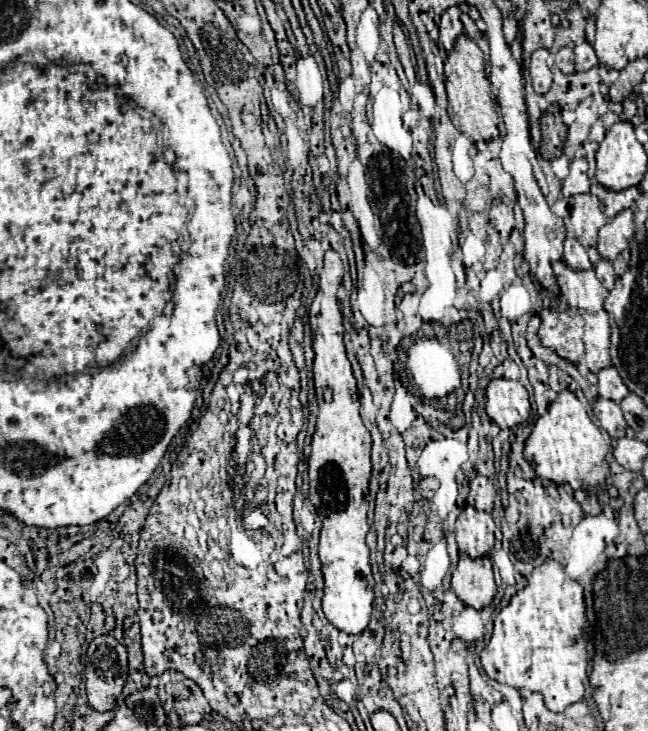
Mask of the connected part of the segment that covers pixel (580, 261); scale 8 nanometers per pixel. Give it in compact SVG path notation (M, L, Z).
M572 238L564 240L562 260L568 268L574 268L574 270L590 270L592 268L592 264L588 260L588 254L586 254L586 248L580 242L572 240Z

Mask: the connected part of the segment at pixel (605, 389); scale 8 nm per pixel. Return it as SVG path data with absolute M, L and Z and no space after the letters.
M614 366L598 372L598 392L602 398L614 400L614 402L622 402L630 394L630 390L622 382L622 378Z

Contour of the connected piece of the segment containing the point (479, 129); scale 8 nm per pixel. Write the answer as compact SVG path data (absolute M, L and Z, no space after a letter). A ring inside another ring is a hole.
M466 34L458 36L454 50L444 62L444 80L448 92L448 114L454 126L475 142L498 138L498 112L490 96L490 82L484 72L484 54Z

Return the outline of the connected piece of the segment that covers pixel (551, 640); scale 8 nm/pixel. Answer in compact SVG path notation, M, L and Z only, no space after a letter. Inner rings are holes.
M546 560L542 566L534 568L532 576L524 590L512 596L510 604L498 612L494 618L494 632L488 646L482 650L480 662L484 672L496 680L514 688L528 688L532 692L540 692L544 696L546 706L552 712L562 712L574 702L584 698L584 680L586 680L586 642L582 642L582 634L586 632L586 608L582 598L582 586L576 580L570 580L564 574L564 566L556 560Z

